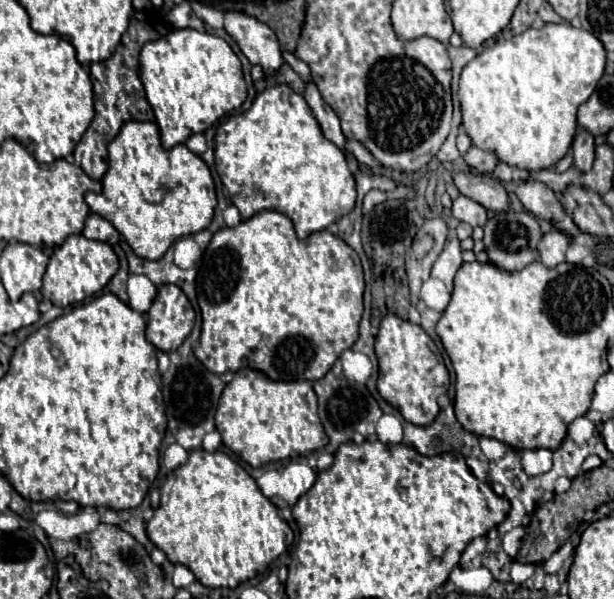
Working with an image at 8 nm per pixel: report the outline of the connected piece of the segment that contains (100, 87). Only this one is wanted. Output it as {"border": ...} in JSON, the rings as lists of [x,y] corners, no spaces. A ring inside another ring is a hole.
{"border":[[[132,17],[128,31],[122,35],[122,41],[118,45],[118,49],[114,51],[114,55],[106,61],[94,63],[90,67],[90,79],[94,85],[94,109],[96,115],[90,123],[90,127],[86,129],[86,133],[82,135],[80,143],[74,149],[74,159],[76,165],[82,167],[86,171],[88,177],[92,179],[102,179],[106,169],[108,169],[108,143],[118,135],[120,127],[124,123],[132,121],[154,121],[152,109],[144,97],[144,89],[142,83],[138,79],[138,55],[144,43],[158,39],[158,33],[152,25],[148,25],[146,21],[138,21],[136,17]],[[150,109],[150,115],[148,115]]]}

